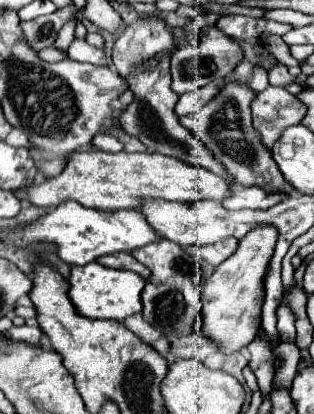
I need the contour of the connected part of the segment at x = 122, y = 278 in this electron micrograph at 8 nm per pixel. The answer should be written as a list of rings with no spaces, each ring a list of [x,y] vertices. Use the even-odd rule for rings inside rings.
[[[100,263],[74,267],[70,275],[70,301],[74,303],[76,311],[90,319],[126,319],[130,315],[142,313],[142,299],[140,293],[146,281],[132,271],[118,271],[102,267]]]

